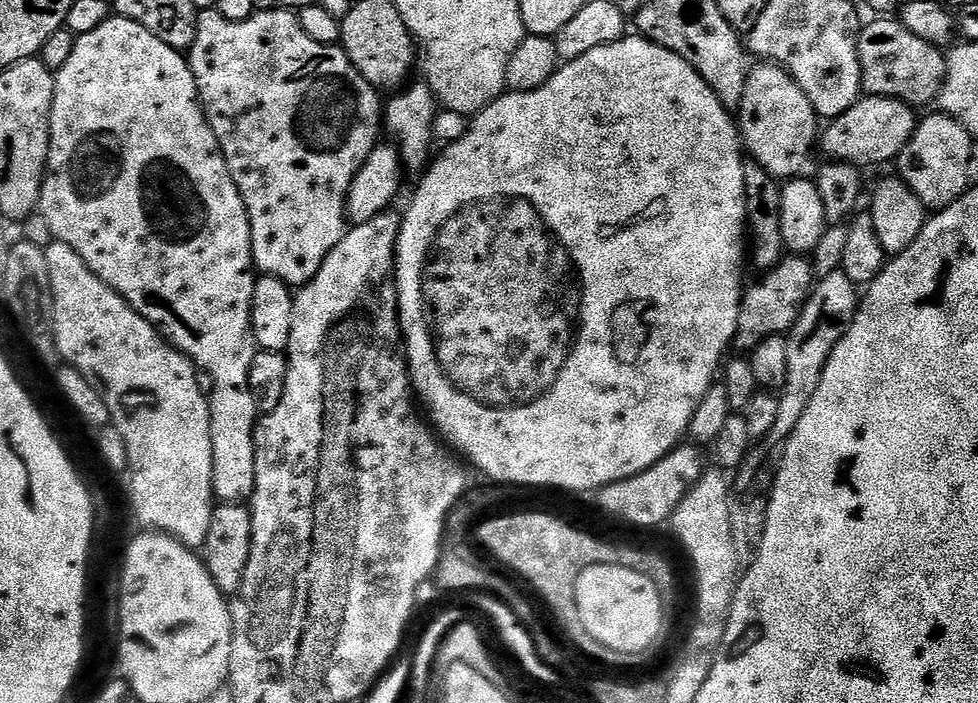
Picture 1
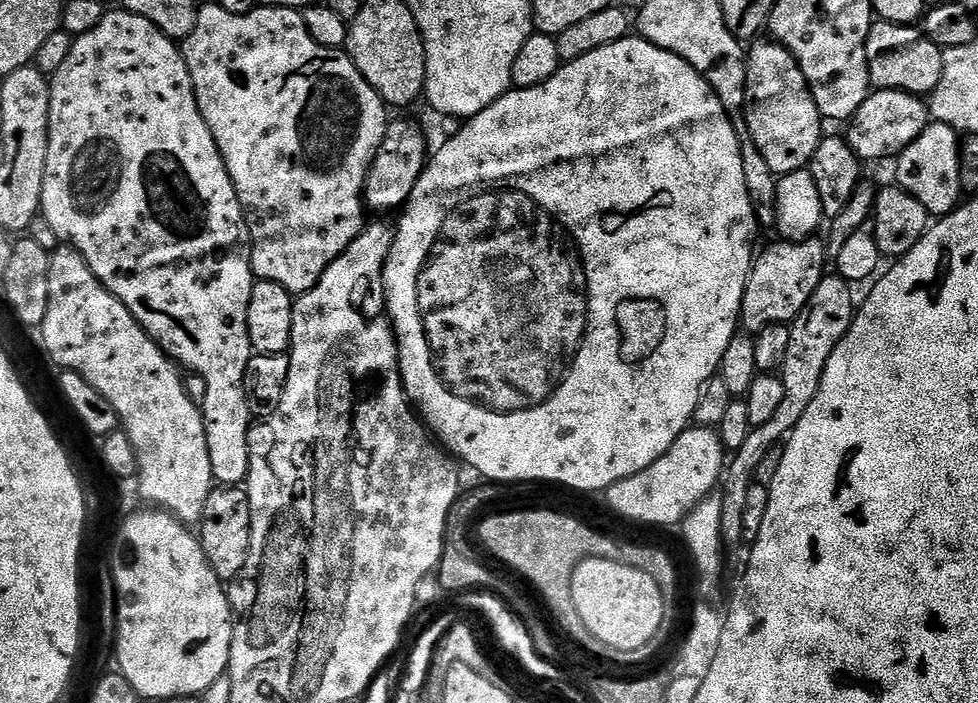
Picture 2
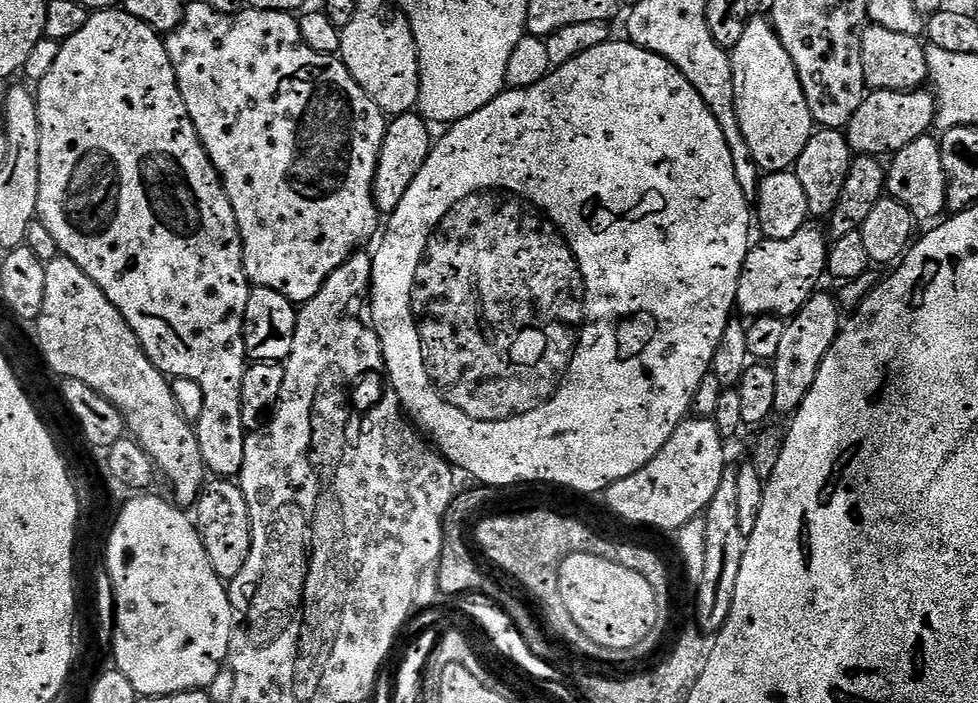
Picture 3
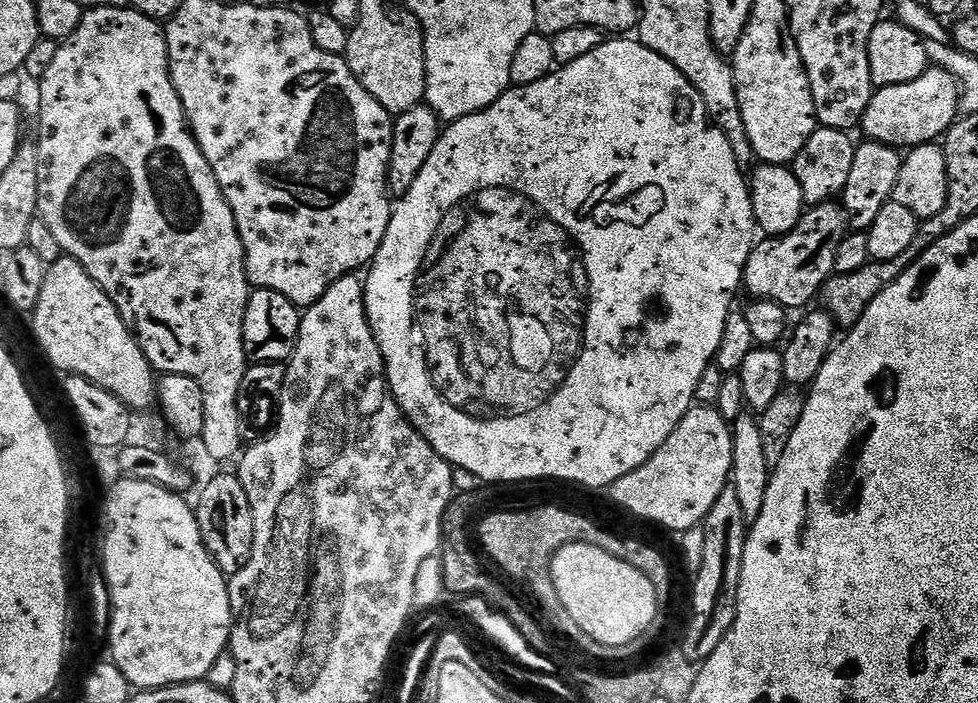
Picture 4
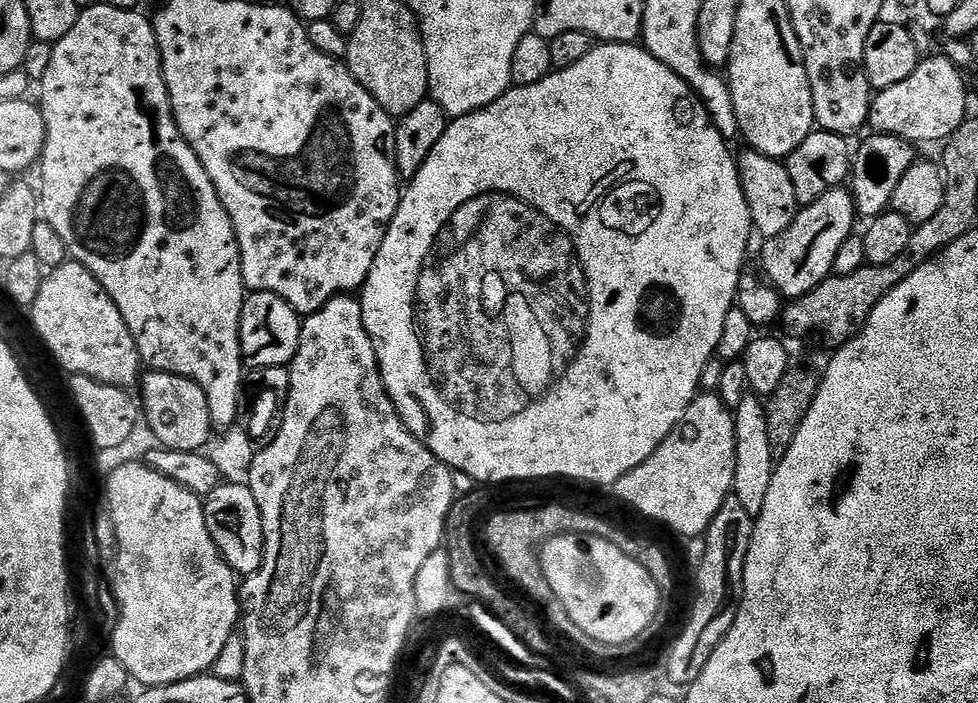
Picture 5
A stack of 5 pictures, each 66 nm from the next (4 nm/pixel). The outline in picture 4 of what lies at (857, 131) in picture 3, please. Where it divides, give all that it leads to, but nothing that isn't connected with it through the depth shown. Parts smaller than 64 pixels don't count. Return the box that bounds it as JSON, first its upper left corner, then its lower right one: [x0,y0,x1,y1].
[862,66,961,150]

